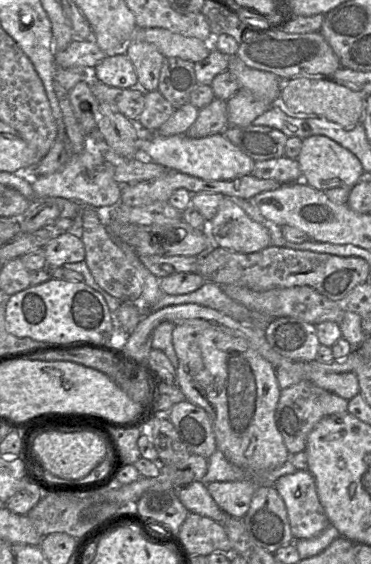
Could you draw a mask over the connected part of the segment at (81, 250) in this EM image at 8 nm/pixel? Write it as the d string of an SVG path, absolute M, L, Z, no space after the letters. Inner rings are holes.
M61 233L44 247L46 268L63 267L66 263L85 260L85 247L80 238L71 233Z

